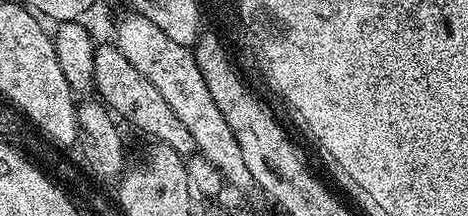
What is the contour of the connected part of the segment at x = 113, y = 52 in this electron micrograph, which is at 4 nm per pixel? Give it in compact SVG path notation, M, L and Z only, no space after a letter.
M100 44L96 48L93 73L95 75L94 92L98 100L102 101L112 114L120 118L123 116L129 124L136 125L143 133L148 133L158 144L173 147L173 151L177 151L185 159L196 152L193 135L189 135L189 127L185 127L185 123L177 119L173 107L165 103L165 95L161 95L161 91L157 91L157 87L153 87L153 83L149 83L149 79L145 79L145 75L141 75L141 71L137 71L137 67L129 63L129 59L125 59L118 44Z

